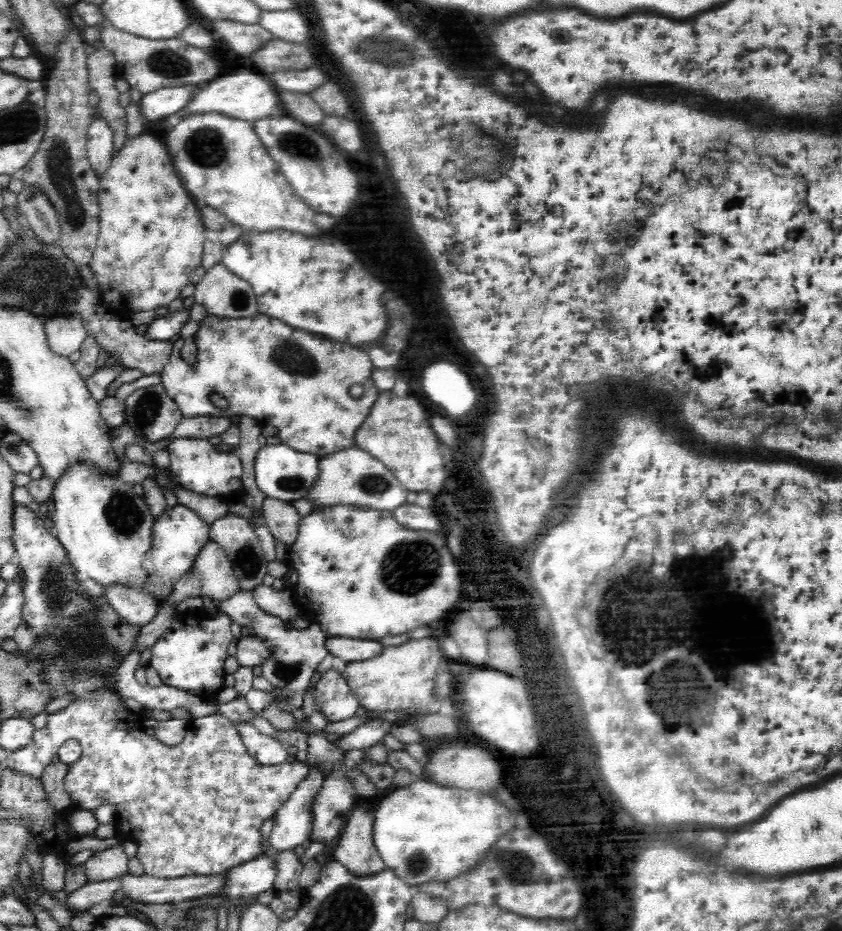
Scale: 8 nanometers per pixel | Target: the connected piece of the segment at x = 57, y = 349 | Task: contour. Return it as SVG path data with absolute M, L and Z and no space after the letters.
M78 315L64 318L52 317L44 322L48 346L59 356L68 357L82 348L86 340L84 321Z

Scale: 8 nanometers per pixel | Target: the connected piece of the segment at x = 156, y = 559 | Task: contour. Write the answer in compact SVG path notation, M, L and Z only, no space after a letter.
M181 504L167 507L160 516L155 517L152 528L152 547L148 565L150 575L159 580L159 584L176 584L190 568L201 548L211 540L209 531L211 527L203 522L196 512Z

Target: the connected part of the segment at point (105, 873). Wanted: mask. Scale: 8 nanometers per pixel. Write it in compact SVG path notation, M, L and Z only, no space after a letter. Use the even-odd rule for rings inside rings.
M122 845L93 852L84 864L87 882L114 880L127 874L128 860Z

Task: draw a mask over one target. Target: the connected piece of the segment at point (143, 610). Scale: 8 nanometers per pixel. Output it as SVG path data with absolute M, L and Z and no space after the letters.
M111 584L105 590L105 596L112 609L130 625L143 627L156 616L160 608L152 596L130 585Z

